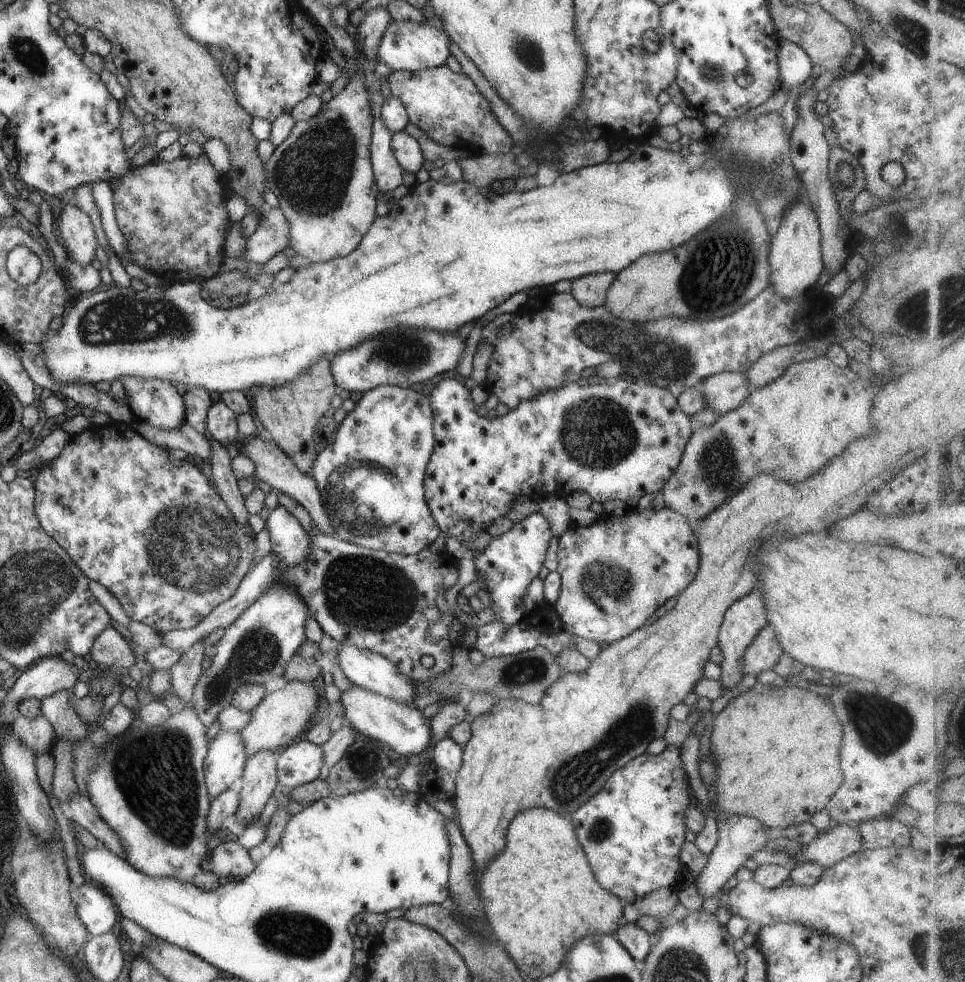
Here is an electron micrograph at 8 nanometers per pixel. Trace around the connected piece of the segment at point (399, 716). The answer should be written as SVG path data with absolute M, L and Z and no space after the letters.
M353 686L350 690L340 694L340 703L343 707L344 718L349 721L353 731L376 740L387 746L399 756L416 756L424 751L431 751L430 723L423 718L421 710L412 708L375 695L364 689Z

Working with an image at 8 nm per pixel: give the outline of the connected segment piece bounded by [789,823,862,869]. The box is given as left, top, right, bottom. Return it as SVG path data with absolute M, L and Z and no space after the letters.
M834 824L809 845L802 847L789 868L801 861L819 864L823 869L830 868L843 858L860 851L861 842L856 825Z

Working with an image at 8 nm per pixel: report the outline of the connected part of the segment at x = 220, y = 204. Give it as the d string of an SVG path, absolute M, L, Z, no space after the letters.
M204 153L197 158L180 155L170 162L156 158L142 166L131 167L125 175L118 178L112 190L114 216L125 238L127 258L171 285L215 277L224 258L223 244L232 226L225 207L228 199L227 184L226 174L215 170Z

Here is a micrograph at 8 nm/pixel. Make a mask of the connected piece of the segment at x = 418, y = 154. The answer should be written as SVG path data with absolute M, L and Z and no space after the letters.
M402 131L393 133L390 146L402 170L415 174L421 167L428 167L419 144L409 134Z

